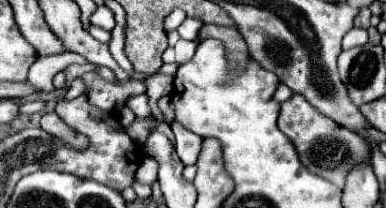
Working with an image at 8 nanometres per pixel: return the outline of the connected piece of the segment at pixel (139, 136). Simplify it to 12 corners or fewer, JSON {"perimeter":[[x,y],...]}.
{"perimeter":[[135,120],[127,128],[131,140],[143,144],[149,134],[149,124]]}

